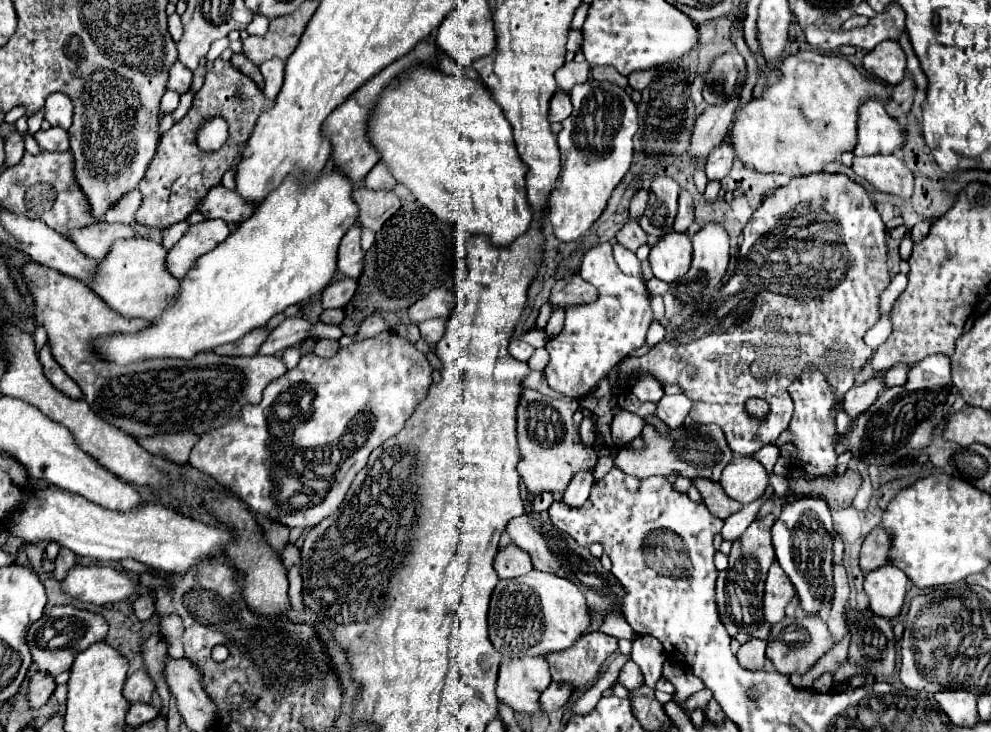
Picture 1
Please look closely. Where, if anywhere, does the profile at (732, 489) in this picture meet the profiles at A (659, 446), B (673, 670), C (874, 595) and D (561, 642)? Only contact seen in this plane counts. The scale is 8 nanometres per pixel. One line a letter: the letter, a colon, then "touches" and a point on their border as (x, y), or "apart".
A: touches (723, 467)
B: apart
C: apart
D: apart

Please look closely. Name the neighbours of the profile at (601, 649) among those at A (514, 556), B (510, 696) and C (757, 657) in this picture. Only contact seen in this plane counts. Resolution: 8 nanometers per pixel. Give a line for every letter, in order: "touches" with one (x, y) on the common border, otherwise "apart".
A: apart
B: touches (548, 667)
C: apart

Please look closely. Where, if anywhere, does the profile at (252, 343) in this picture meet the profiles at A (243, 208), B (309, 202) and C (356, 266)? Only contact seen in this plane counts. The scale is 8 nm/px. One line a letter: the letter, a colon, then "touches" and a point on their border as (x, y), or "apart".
A: apart
B: touches (239, 337)
C: apart

